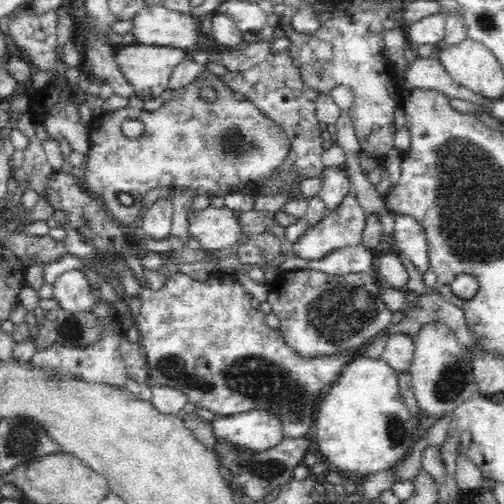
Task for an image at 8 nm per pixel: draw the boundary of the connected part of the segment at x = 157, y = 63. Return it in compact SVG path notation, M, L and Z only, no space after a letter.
M126 45L115 54L118 68L129 85L134 86L137 96L148 102L160 98L160 95L169 87L172 72L186 55L190 54L184 47L177 46L138 46Z

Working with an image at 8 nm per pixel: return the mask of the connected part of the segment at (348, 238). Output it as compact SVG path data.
M351 191L334 208L328 209L320 218L311 222L304 234L300 234L292 242L291 258L314 262L326 258L330 252L341 248L350 248L358 245L363 238L363 226L365 225L365 211L356 201L355 193Z

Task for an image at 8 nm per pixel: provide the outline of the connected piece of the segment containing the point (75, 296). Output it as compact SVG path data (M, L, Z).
M72 269L60 272L52 282L50 300L58 310L87 312L94 301L90 294L87 279L81 270Z

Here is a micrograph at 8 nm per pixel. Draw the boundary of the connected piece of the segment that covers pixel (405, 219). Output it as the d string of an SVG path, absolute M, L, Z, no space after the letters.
M406 213L394 214L392 242L409 258L420 272L428 269L427 243L420 224Z

